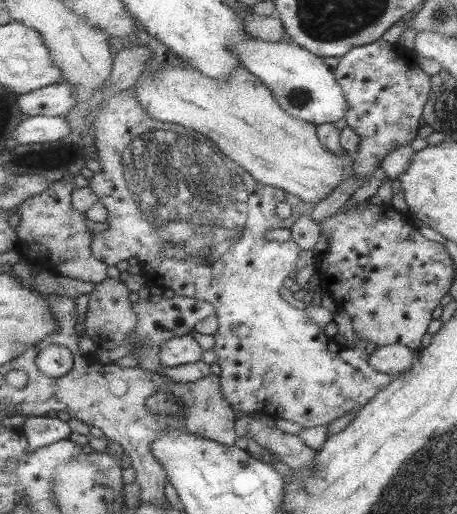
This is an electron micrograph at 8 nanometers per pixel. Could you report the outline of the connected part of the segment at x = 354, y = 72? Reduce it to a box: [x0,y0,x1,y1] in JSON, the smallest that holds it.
[312,38,433,226]

